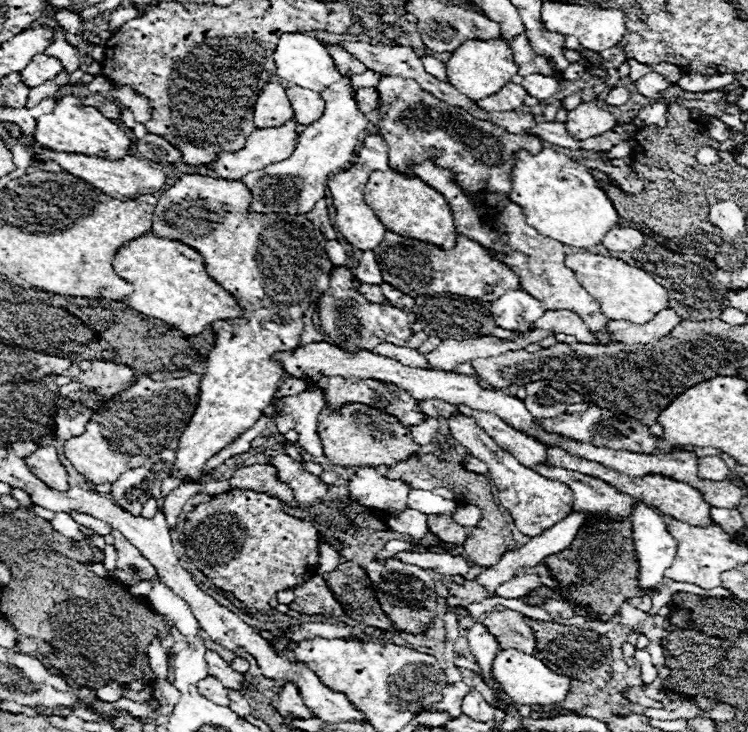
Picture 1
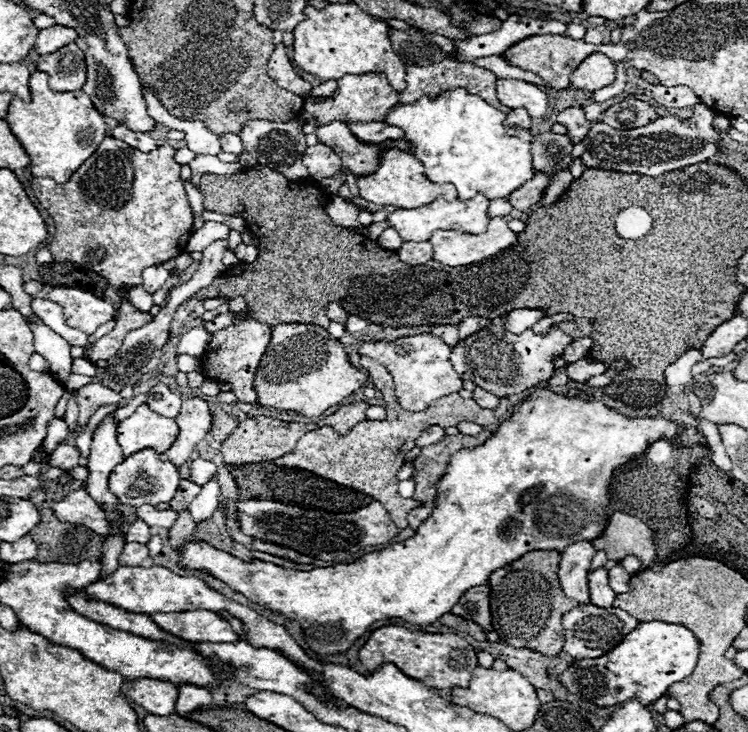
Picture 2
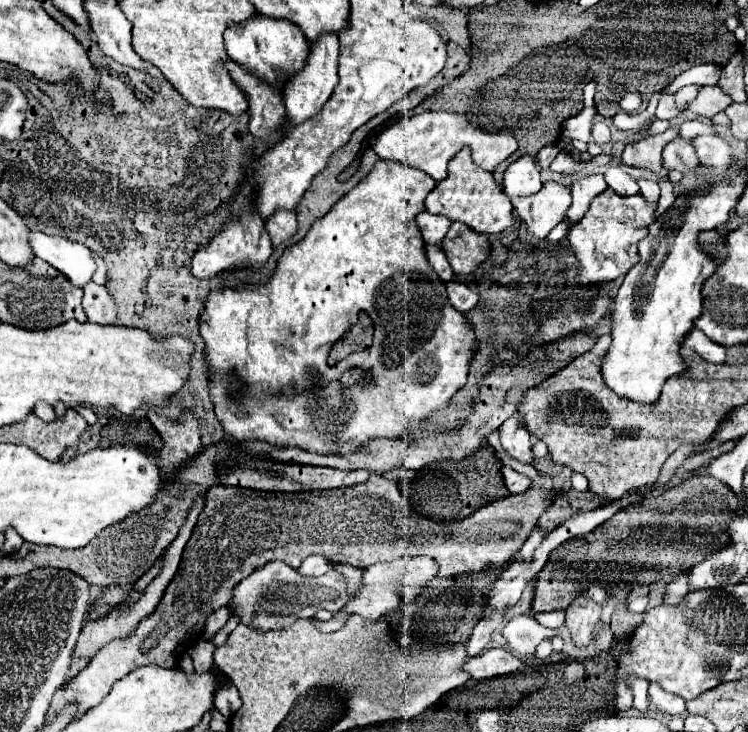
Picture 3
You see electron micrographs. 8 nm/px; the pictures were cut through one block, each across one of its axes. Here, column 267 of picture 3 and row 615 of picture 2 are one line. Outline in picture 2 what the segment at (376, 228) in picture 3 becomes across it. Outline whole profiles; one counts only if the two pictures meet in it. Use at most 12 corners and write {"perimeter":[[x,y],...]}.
{"perimeter":[[536,390],[458,450],[414,538],[300,572],[180,564],[318,654],[428,626],[532,550],[594,540],[616,468],[696,428]]}

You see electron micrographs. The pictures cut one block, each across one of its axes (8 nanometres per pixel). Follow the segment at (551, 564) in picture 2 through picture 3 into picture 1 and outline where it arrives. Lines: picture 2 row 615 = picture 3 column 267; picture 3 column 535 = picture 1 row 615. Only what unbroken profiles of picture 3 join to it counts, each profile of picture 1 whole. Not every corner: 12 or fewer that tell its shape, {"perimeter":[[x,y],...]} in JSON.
{"perimeter":[[516,610],[486,614],[502,650],[536,652],[534,630]]}

